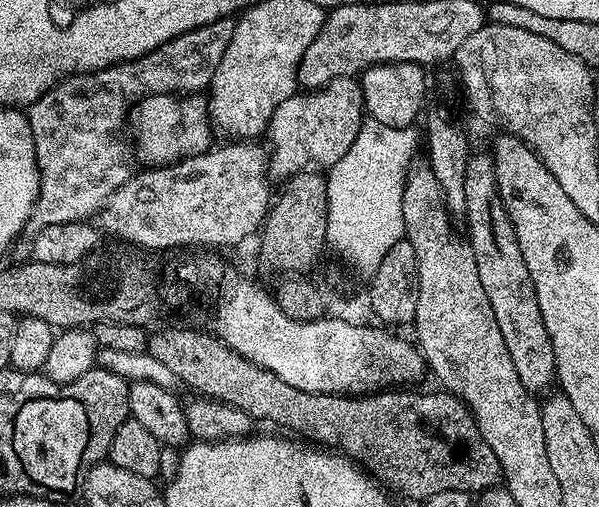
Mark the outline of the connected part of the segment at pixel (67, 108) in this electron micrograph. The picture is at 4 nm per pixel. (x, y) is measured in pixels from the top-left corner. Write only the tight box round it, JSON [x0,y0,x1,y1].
[28,18,234,229]

